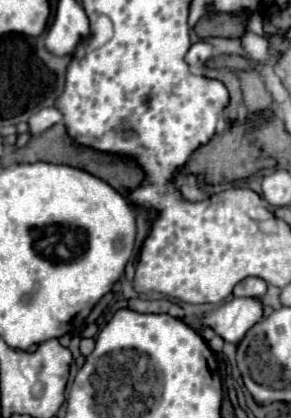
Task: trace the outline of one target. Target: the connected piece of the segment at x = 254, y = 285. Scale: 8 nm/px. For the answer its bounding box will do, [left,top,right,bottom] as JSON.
[233,277,267,299]

